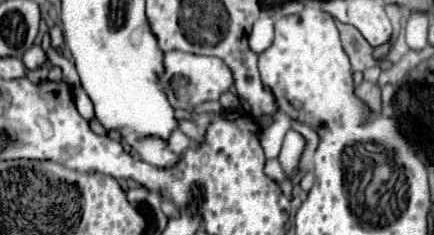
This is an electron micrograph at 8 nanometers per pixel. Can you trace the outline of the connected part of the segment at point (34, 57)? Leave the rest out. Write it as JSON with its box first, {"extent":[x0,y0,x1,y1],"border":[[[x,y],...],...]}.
{"extent":[22,45,46,69],"border":[[[40,45],[30,47],[30,49],[24,53],[24,57],[22,57],[22,63],[26,65],[26,69],[36,69],[36,67],[44,65],[44,61],[46,61],[46,53],[44,53],[44,49],[42,49]]]}

